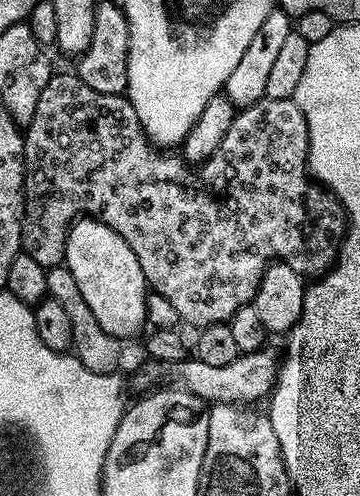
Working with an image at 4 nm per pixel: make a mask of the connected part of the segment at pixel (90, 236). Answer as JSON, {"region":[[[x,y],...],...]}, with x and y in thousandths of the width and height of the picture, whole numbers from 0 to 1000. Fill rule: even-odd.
{"region":[[[225,433],[192,458],[192,474],[181,482],[181,516],[175,532],[208,554],[208,571],[219,571],[219,595],[253,619],[253,635],[275,643],[275,659],[297,667],[311,679],[350,683],[369,679],[392,661],[406,661],[403,643],[403,573],[397,538],[375,518],[375,506],[356,496],[336,472],[325,472],[297,450],[261,435]]]}

